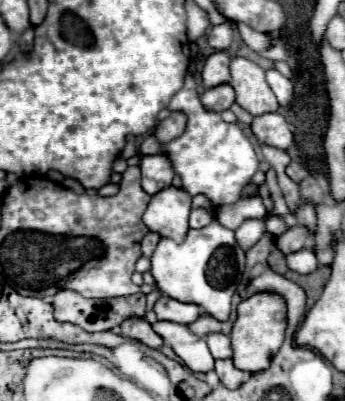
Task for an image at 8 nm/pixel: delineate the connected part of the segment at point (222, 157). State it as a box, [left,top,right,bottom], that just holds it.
[162,74,258,206]

